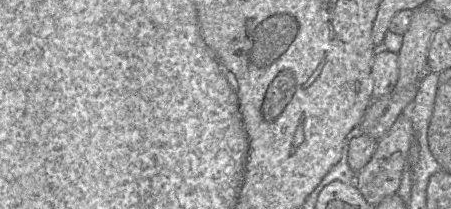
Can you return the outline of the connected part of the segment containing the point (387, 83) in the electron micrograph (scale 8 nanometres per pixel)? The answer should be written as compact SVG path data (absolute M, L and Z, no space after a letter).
M379 48L372 62L371 76L373 99L382 98L392 93L399 76L398 55Z

